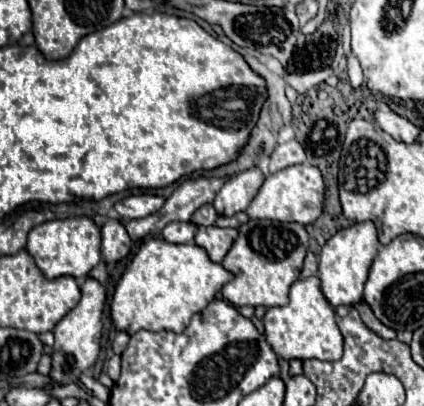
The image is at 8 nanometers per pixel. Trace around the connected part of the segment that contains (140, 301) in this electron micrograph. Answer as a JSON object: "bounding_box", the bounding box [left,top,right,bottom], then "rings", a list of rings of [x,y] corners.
{"bounding_box":[111,238,233,334],"rings":[[[163,238],[145,240],[115,288],[111,300],[113,322],[129,334],[137,330],[183,332],[191,316],[203,310],[233,278],[221,264],[211,262],[197,244],[171,244]]]}

